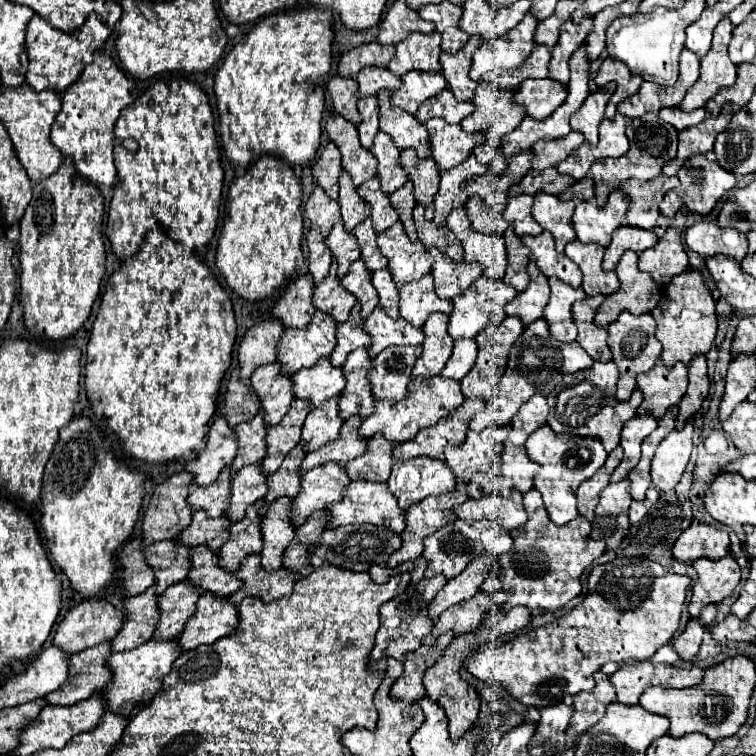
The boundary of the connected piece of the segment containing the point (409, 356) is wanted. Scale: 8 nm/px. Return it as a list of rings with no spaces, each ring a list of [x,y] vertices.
[[[390,346],[372,360],[368,382],[376,402],[406,398],[418,354],[420,346]]]

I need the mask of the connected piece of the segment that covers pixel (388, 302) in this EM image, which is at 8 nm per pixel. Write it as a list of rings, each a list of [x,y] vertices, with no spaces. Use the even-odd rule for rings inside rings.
[[[376,270],[372,274],[372,284],[380,296],[380,306],[390,318],[398,318],[398,288],[390,278],[388,270]]]

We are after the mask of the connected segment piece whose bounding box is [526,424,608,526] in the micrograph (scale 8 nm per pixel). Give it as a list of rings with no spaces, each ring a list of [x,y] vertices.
[[[544,424],[534,434],[530,434],[530,438],[526,440],[526,452],[528,452],[528,458],[532,462],[538,462],[542,466],[542,470],[534,478],[534,488],[542,494],[542,500],[544,500],[544,506],[548,510],[550,520],[556,526],[568,524],[570,520],[574,520],[578,516],[578,508],[576,508],[576,490],[578,490],[578,486],[584,480],[592,478],[594,472],[604,464],[604,460],[608,456],[604,446],[594,438],[590,438],[590,448],[570,446],[566,442],[554,440],[554,432],[550,430],[548,424]]]

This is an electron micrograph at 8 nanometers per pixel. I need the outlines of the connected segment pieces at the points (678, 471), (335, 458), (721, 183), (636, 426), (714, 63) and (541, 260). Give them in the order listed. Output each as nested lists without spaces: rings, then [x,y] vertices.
[[[692,420],[686,422],[686,426],[678,432],[672,430],[660,444],[654,454],[652,462],[652,486],[660,492],[672,490],[688,464],[690,452],[692,452]]]
[[[358,416],[348,418],[342,424],[342,430],[340,430],[338,438],[330,440],[326,446],[322,446],[322,452],[314,450],[314,452],[306,454],[306,458],[300,464],[300,470],[306,472],[306,470],[310,470],[318,464],[328,464],[328,462],[344,464],[344,462],[360,456],[366,450],[366,440],[360,438],[360,432],[358,432],[360,422],[362,420]]]
[[[694,156],[678,172],[678,198],[694,214],[710,214],[714,206],[736,186],[736,176],[706,156]]]
[[[634,416],[630,422],[626,422],[626,426],[622,428],[620,434],[620,446],[624,450],[624,458],[620,462],[620,466],[614,470],[610,482],[618,482],[622,478],[628,476],[628,472],[638,464],[640,458],[640,444],[646,436],[650,436],[656,430],[658,422],[654,416]]]
[[[728,18],[720,20],[714,30],[710,52],[700,62],[700,78],[684,96],[680,110],[692,112],[704,108],[704,104],[720,90],[728,88],[736,80],[736,66],[728,58],[728,42],[732,38],[732,24]]]
[[[542,232],[540,236],[522,236],[522,244],[530,250],[530,260],[536,262],[546,278],[556,276],[574,288],[580,286],[582,272],[570,258],[566,258],[566,254],[554,250],[554,238],[550,232]]]

